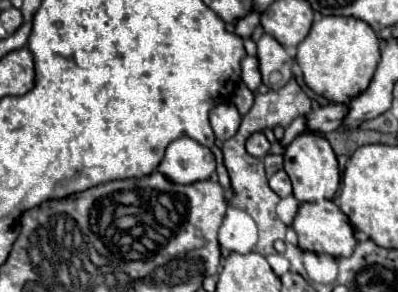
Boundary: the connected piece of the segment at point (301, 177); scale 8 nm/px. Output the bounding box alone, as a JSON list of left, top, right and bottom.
[284,134,340,202]

